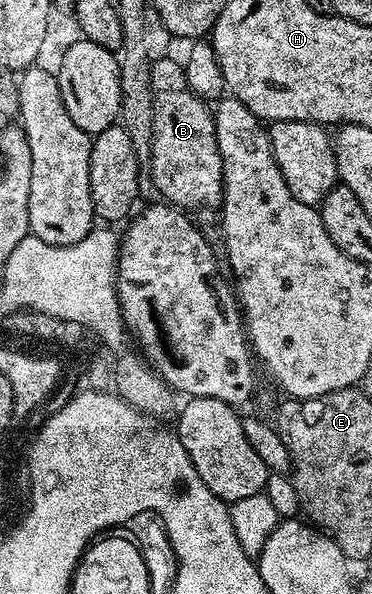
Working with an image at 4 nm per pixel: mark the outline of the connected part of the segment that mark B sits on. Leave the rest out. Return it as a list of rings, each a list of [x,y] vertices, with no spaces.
[[[164,58],[152,61],[151,90],[154,94],[154,189],[159,196],[161,192],[162,201],[182,210],[216,209],[225,187],[210,105],[187,86],[184,67]]]

